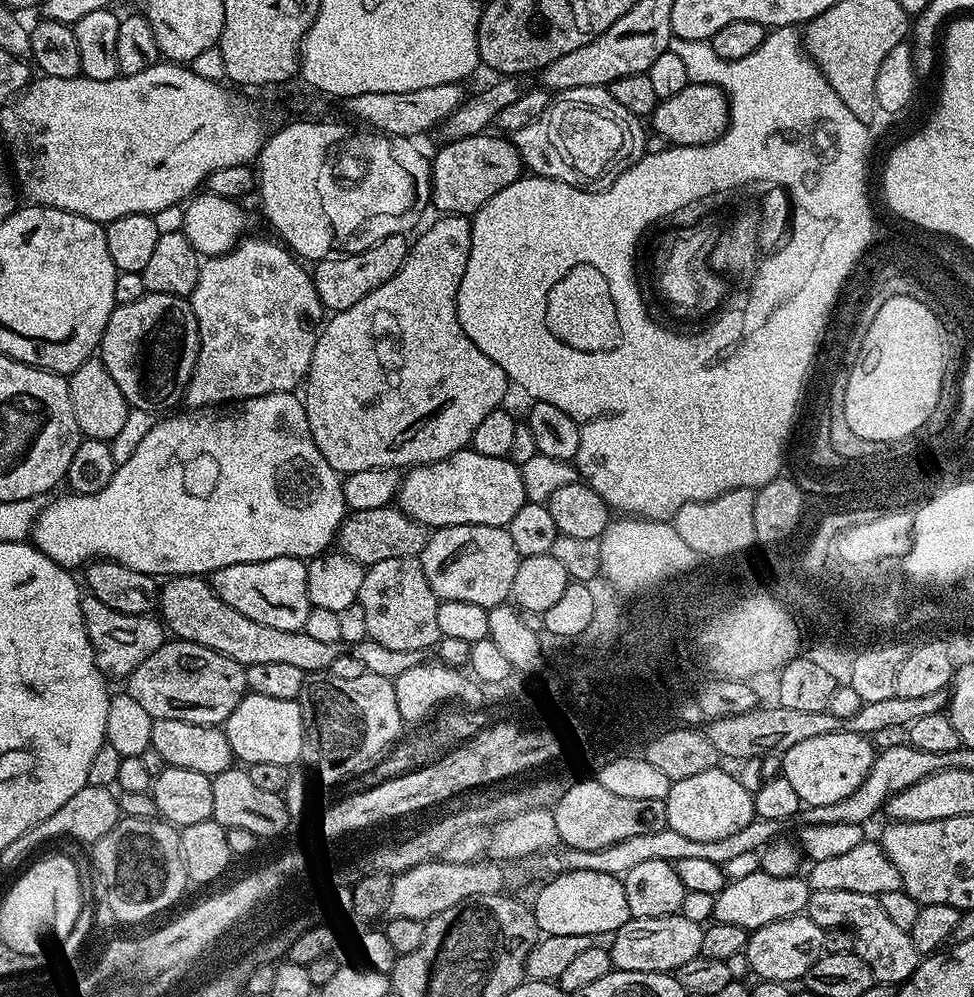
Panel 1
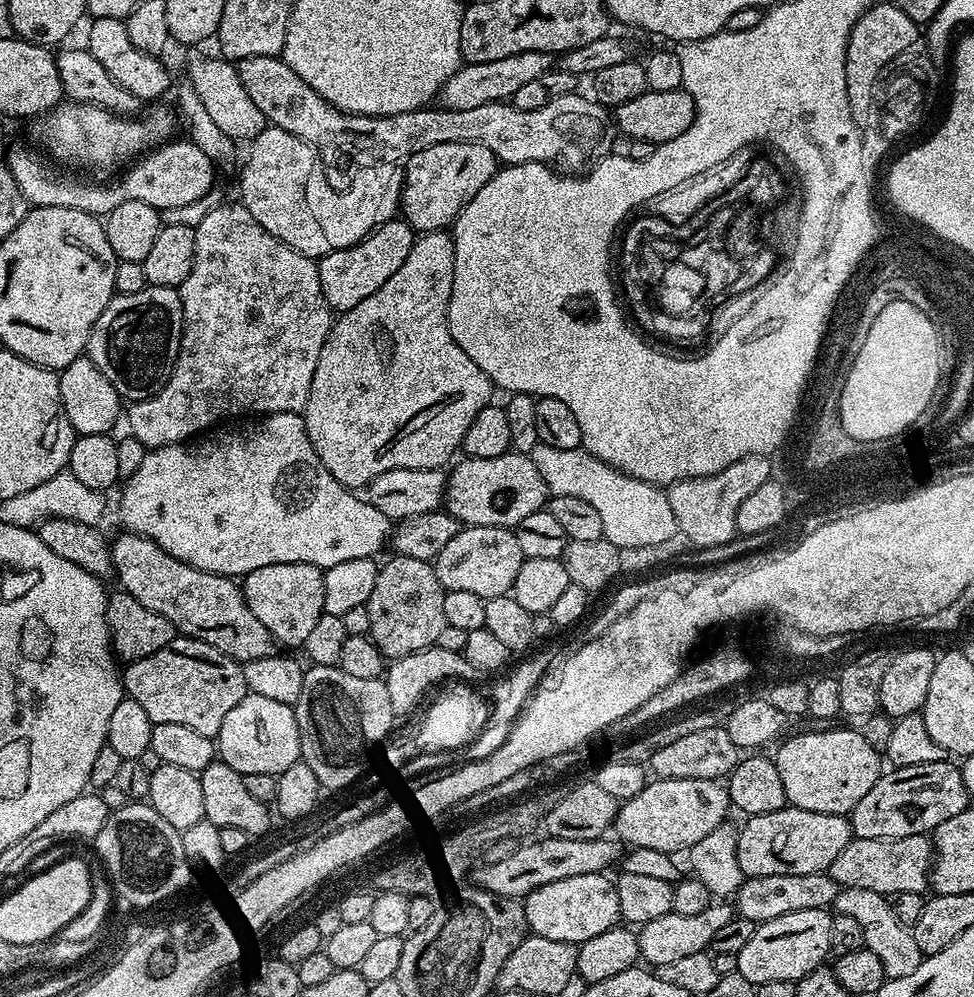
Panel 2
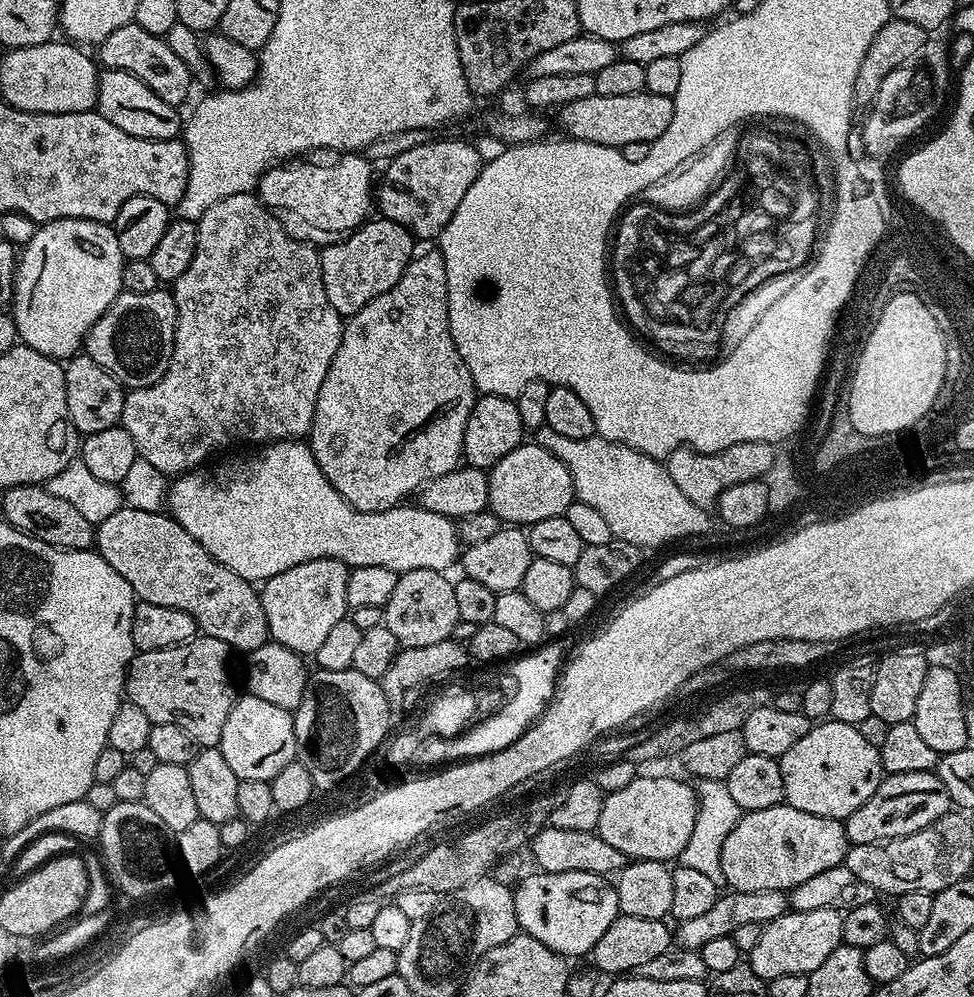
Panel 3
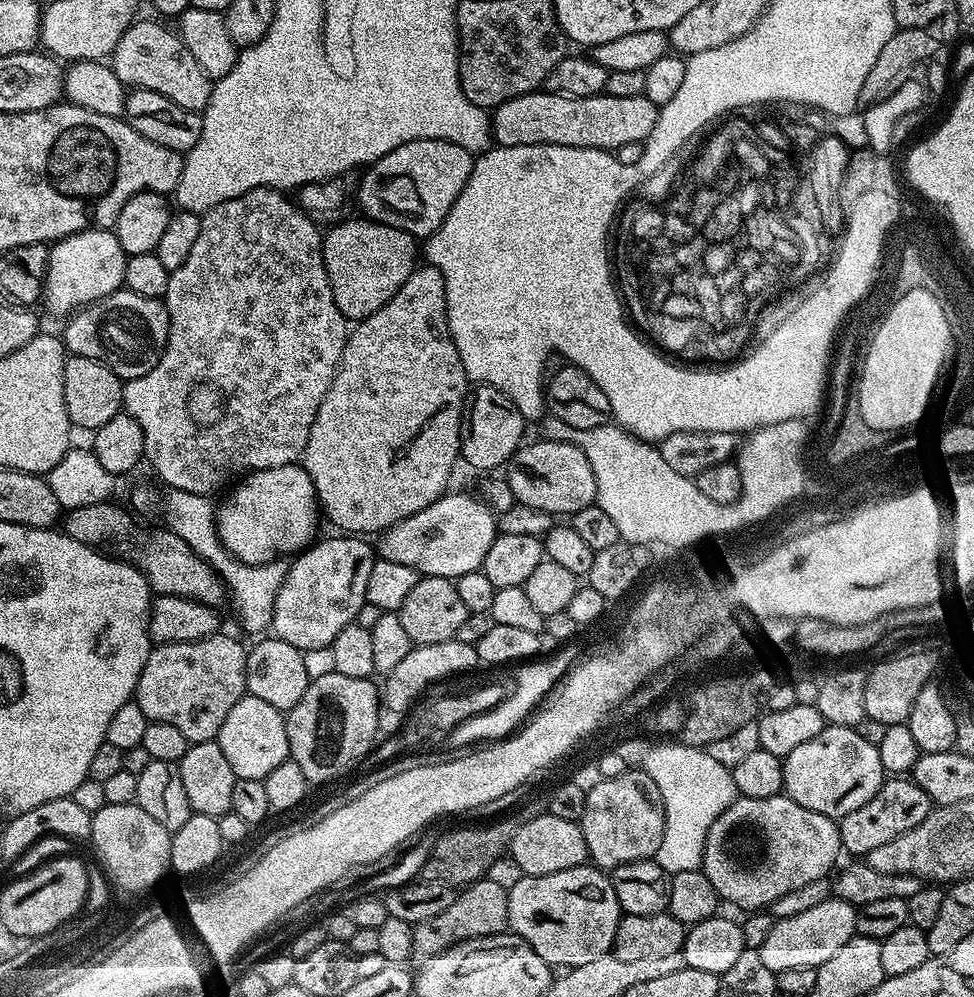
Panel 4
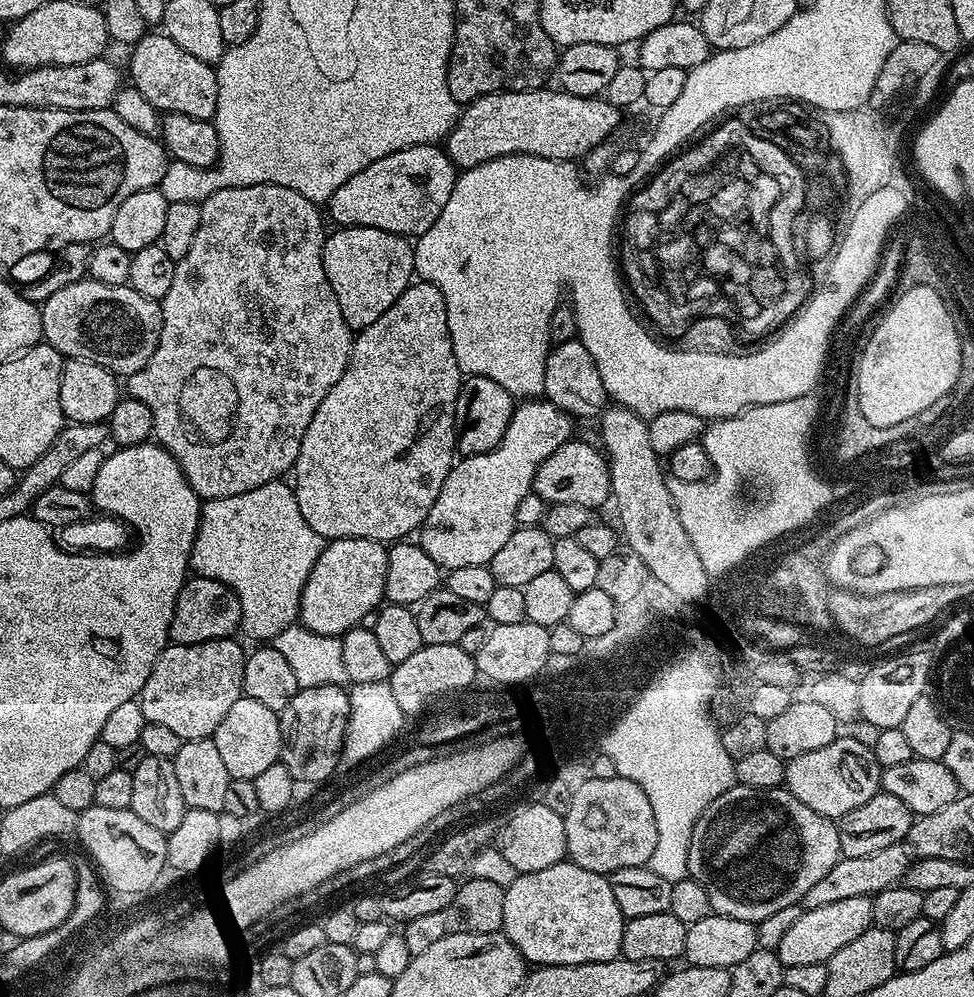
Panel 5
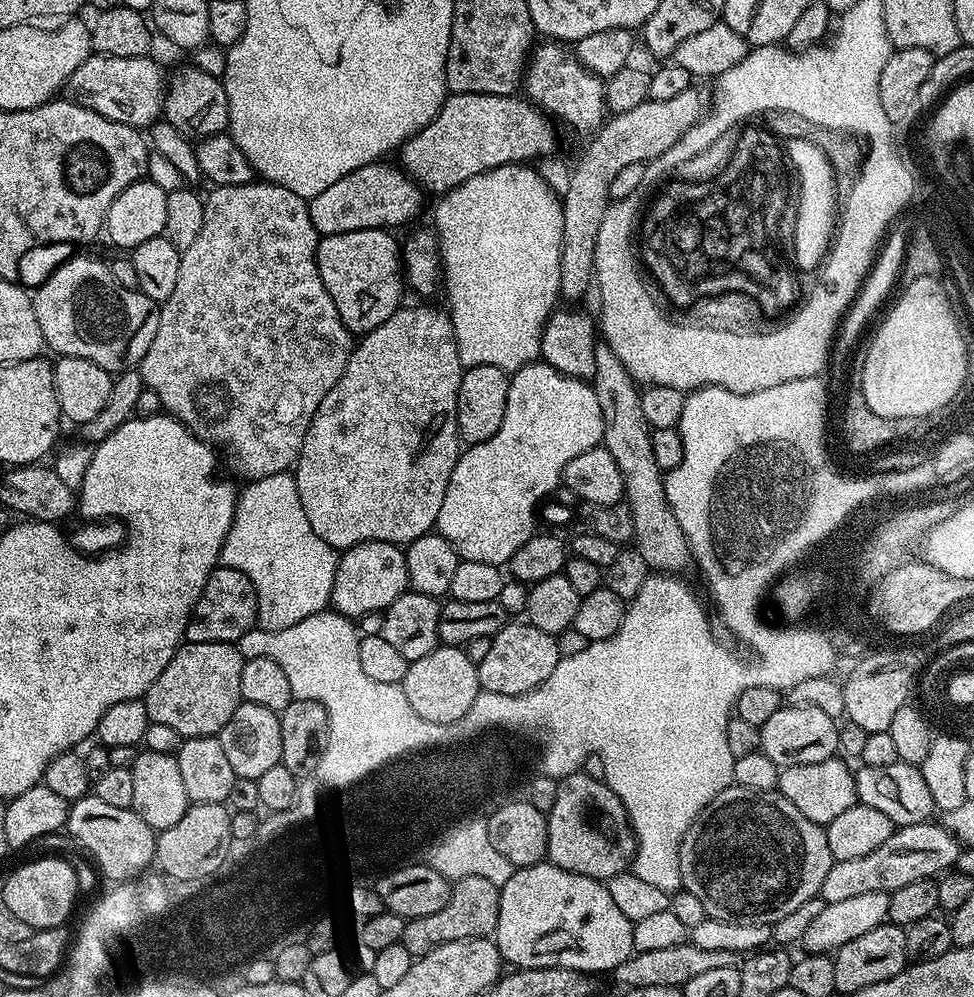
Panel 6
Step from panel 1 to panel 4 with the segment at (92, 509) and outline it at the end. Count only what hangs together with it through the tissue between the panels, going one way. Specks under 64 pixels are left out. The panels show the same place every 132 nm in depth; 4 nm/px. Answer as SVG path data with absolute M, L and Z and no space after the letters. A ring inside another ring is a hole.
M299 463L249 472L236 486L216 508L218 538L235 560L241 560L244 564L265 564L288 554L284 552L299 553L317 539L318 505L314 482L310 482L310 474ZM451 492L383 533L379 537L379 559L402 562L402 566L410 566L420 576L441 576L451 581L462 574L481 571L486 550L490 550L498 535L496 516L483 499Z

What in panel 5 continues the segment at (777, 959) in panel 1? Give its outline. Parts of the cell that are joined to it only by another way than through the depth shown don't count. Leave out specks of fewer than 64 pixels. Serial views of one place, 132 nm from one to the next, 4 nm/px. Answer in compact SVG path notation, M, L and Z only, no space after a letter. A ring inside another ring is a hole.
M870 896L845 898L827 906L804 908L802 918L798 918L798 922L794 922L790 930L786 930L785 937L774 951L784 963L785 968L806 966L810 962L827 964L830 958L834 958L834 954L838 954L838 950L842 950L842 946L854 942L858 934L873 927L873 914L874 906Z

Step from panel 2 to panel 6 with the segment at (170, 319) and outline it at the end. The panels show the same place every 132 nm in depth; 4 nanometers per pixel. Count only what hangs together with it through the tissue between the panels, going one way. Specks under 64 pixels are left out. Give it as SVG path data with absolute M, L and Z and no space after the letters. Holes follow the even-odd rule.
M76 256L73 260L58 265L41 282L40 289L31 293L31 298L34 318L38 318L44 343L49 349L56 351L57 357L86 358L113 374L135 369L139 365L146 350L150 350L150 342L154 342L154 334L160 321L158 304L155 301L135 288L119 284L111 267L92 256Z

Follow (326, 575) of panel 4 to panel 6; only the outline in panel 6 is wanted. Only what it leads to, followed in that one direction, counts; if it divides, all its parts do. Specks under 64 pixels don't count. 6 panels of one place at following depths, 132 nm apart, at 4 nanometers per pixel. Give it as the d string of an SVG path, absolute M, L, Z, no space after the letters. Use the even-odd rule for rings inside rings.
M366 542L355 544L347 549L336 561L334 586L332 587L331 607L349 618L359 618L371 612L383 613L403 592L409 591L408 571L406 570L405 549L390 542Z

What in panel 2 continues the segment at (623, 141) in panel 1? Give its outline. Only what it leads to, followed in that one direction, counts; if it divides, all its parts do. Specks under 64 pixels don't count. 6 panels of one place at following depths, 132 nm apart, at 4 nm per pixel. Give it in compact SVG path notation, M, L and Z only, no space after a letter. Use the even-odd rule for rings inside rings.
M251 56L250 58L239 61L238 69L240 71L242 85L245 86L246 92L250 94L251 101L258 106L271 127L286 130L290 134L296 135L304 142L308 142L310 146L318 150L323 161L326 162L327 165L332 164L332 167L339 167L340 169L348 169L352 167L353 163L364 162L392 162L400 164L401 162L407 161L409 156L418 154L418 150L427 150L429 146L442 146L442 142L474 142L475 144L486 146L486 150L490 150L495 154L497 161L504 166L509 164L547 164L561 174L583 174L587 172L592 165L597 164L598 161L603 160L605 156L613 151L613 117L610 115L609 109L605 108L604 105L599 104L596 99L589 98L587 95L584 97L580 96L581 94L573 94L570 96L563 96L562 98L554 98L554 102L546 102L546 106L542 106L542 110L526 110L525 112L518 110L510 102L501 102L498 104L477 106L477 108L471 110L450 110L443 106L425 106L418 110L414 110L413 112L403 112L402 114L394 114L393 116L349 116L347 112L338 110L330 102L323 100L313 88L306 86L306 82L302 82L302 78L298 78L298 74L294 74L294 70L290 70L290 66L280 56Z

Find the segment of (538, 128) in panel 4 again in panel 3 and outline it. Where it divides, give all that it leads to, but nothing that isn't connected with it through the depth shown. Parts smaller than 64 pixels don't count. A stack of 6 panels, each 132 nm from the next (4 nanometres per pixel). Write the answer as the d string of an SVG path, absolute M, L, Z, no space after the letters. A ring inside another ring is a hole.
M642 91L638 94L618 94L615 98L594 95L590 98L581 98L579 102L570 102L558 110L560 116L560 128L565 137L574 140L589 140L598 146L610 146L620 149L620 128L628 128L628 136L649 136L652 141L658 138L658 134L666 131L670 126L670 118L674 118L674 102L671 96L662 94L650 94Z

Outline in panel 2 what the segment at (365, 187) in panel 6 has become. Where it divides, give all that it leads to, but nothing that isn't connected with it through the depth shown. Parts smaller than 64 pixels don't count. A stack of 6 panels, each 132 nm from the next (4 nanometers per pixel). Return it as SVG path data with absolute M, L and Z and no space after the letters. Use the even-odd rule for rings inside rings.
M442 142L442 146L418 150L418 154L409 156L403 165L404 184L398 199L403 219L420 234L447 229L455 221L456 215L468 205L470 198L474 198L474 194L478 194L478 190L482 190L482 186L486 186L497 171L496 155L486 150L486 146L474 142Z

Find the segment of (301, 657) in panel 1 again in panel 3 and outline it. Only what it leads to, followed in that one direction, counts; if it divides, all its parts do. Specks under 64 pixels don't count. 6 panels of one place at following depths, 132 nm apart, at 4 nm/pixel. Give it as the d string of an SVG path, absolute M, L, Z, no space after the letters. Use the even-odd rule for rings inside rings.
M120 508L118 514L110 514L106 522L95 525L94 548L130 582L137 601L186 610L203 635L218 638L233 653L247 654L269 643L266 614L259 599L244 597L246 581L206 554L171 515Z

